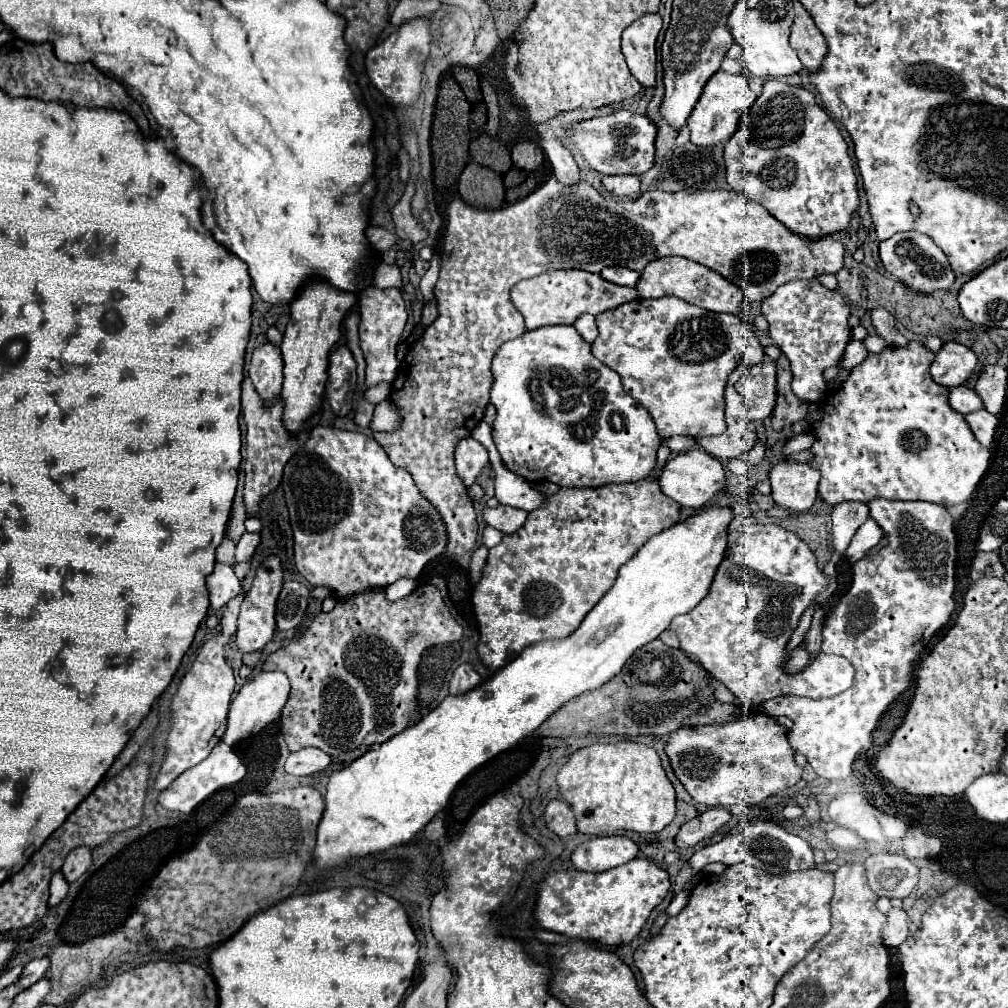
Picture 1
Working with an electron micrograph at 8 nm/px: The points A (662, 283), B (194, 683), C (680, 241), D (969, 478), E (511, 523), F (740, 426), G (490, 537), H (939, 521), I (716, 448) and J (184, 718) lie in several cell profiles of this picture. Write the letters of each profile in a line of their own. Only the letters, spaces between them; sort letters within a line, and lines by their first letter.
A
B J
C
D
E
F I
G
H

